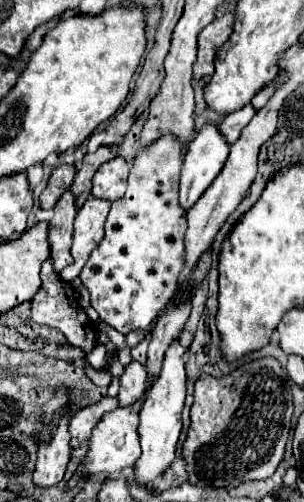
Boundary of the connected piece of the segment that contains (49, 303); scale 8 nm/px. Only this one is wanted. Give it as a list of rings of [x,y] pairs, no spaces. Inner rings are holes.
[[[46,259],[46,263],[42,265],[40,279],[42,279],[42,285],[40,285],[38,293],[32,299],[32,319],[36,323],[40,323],[40,325],[50,325],[50,327],[60,329],[74,347],[80,347],[80,349],[84,349],[88,353],[94,347],[96,339],[98,339],[98,331],[96,331],[96,325],[90,323],[90,319],[86,317],[84,309],[78,305],[74,287],[70,283],[62,281],[52,271],[52,261],[50,259]]]

